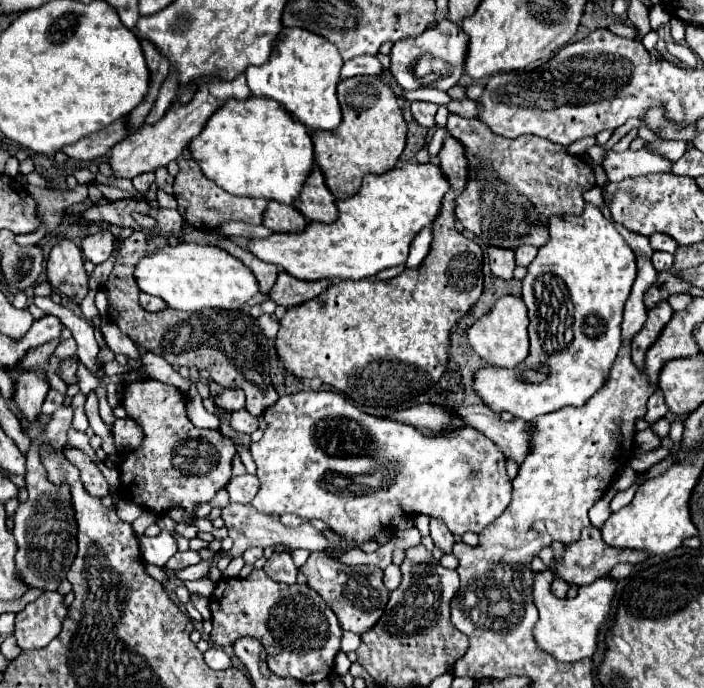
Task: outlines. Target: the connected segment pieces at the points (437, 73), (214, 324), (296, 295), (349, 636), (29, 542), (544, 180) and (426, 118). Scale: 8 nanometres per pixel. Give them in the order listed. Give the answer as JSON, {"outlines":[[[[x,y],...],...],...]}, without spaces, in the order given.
{"outlines":[[[[443,19],[437,23],[437,27],[425,29],[425,33],[417,37],[407,37],[405,41],[397,41],[391,49],[389,71],[403,89],[435,87],[441,91],[449,91],[463,75],[465,53],[467,53],[467,35],[463,33],[461,27]]],[[[135,231],[129,239],[123,241],[119,259],[109,275],[103,291],[109,299],[107,317],[145,351],[151,351],[159,357],[167,357],[171,365],[185,365],[209,371],[211,379],[227,389],[239,387],[247,395],[247,409],[251,415],[261,415],[269,405],[277,401],[277,393],[269,379],[269,347],[263,329],[257,319],[245,311],[223,311],[223,309],[205,309],[203,313],[185,313],[177,309],[163,309],[149,313],[139,305],[139,289],[133,277],[133,269],[141,257],[163,249],[169,245],[167,237],[147,237],[143,231]]],[[[281,271],[277,283],[269,291],[269,297],[277,305],[285,305],[285,307],[301,305],[323,293],[327,285],[329,281],[297,281],[297,277],[289,277],[285,271]]],[[[343,633],[341,637],[341,651],[343,653],[349,653],[349,651],[355,651],[361,643],[361,637],[355,635],[355,633]]],[[[61,407],[53,413],[53,419],[45,425],[45,433],[31,443],[27,457],[27,491],[29,499],[27,503],[21,503],[15,511],[15,527],[13,535],[19,545],[17,551],[17,575],[31,585],[31,587],[43,587],[45,591],[55,591],[59,583],[65,579],[73,557],[77,553],[77,523],[73,515],[73,505],[71,505],[71,495],[69,487],[55,487],[45,473],[45,467],[39,457],[39,447],[41,445],[51,445],[51,447],[65,447],[67,445],[67,431],[71,427],[73,419],[73,407]]],[[[449,113],[447,131],[459,139],[469,157],[469,181],[465,193],[457,197],[455,215],[463,227],[475,233],[485,245],[517,249],[521,245],[543,247],[549,241],[549,217],[551,215],[581,215],[585,209],[583,193],[595,185],[595,171],[577,155],[571,155],[567,147],[553,145],[543,137],[521,135],[517,139],[505,139],[491,133],[491,129],[479,119],[465,119],[457,113]]],[[[413,101],[411,103],[411,113],[415,117],[415,121],[423,127],[433,127],[435,125],[435,113],[437,113],[437,105],[429,103],[429,101]]]]}

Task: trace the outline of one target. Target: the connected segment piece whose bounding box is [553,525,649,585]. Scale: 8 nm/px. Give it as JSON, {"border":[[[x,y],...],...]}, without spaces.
{"border":[[[589,525],[581,531],[581,539],[565,545],[565,553],[561,559],[553,561],[553,573],[557,579],[567,581],[569,585],[589,585],[599,577],[605,577],[617,563],[642,563],[649,557],[646,551],[633,551],[633,549],[617,549],[607,547],[601,539],[597,527]]]}

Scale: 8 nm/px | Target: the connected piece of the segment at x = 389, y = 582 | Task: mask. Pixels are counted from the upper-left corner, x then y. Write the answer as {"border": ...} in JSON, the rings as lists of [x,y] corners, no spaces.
{"border":[[[389,565],[389,567],[385,569],[383,581],[385,581],[385,587],[387,587],[389,591],[397,589],[399,583],[401,583],[401,571],[399,571],[399,567],[397,567],[397,565]]]}

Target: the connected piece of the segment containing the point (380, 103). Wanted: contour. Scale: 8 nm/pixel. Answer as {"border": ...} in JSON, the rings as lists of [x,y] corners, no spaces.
{"border":[[[359,75],[343,79],[337,85],[337,97],[343,121],[335,131],[313,131],[315,161],[323,171],[325,183],[335,199],[349,199],[359,191],[361,177],[367,173],[385,173],[397,165],[405,149],[407,123],[397,103],[397,95],[379,77]]]}

